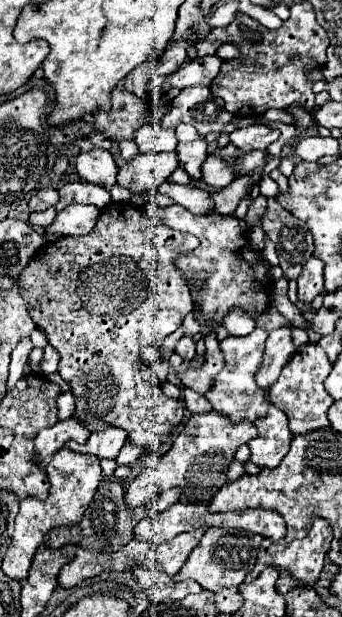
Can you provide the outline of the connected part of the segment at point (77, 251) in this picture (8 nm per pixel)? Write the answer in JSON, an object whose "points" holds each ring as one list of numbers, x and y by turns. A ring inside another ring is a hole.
{"points":[[111,203,103,209,97,227,89,235,67,235,57,239,55,243,43,247,21,273,19,287,31,307,31,317,35,325,47,333,49,343,61,357,59,375,71,385,71,393,75,397,73,417,89,427,91,433,101,431,103,427,121,427,127,431,131,443,155,453,185,421,187,415,183,401,163,395,161,381,157,379,153,367,143,363,139,353,143,347,163,341,167,335,177,331,185,315,195,309,191,287,187,277,175,267,175,259,179,255,191,254,199,243,190,233,173,231,149,219,141,207,133,207,131,203],[113,227,115,231,117,227,135,227,135,235,131,235,131,239,123,239,125,235,121,229,119,233,113,233],[123,241,127,241,127,247,123,247,123,251,113,251]]}

